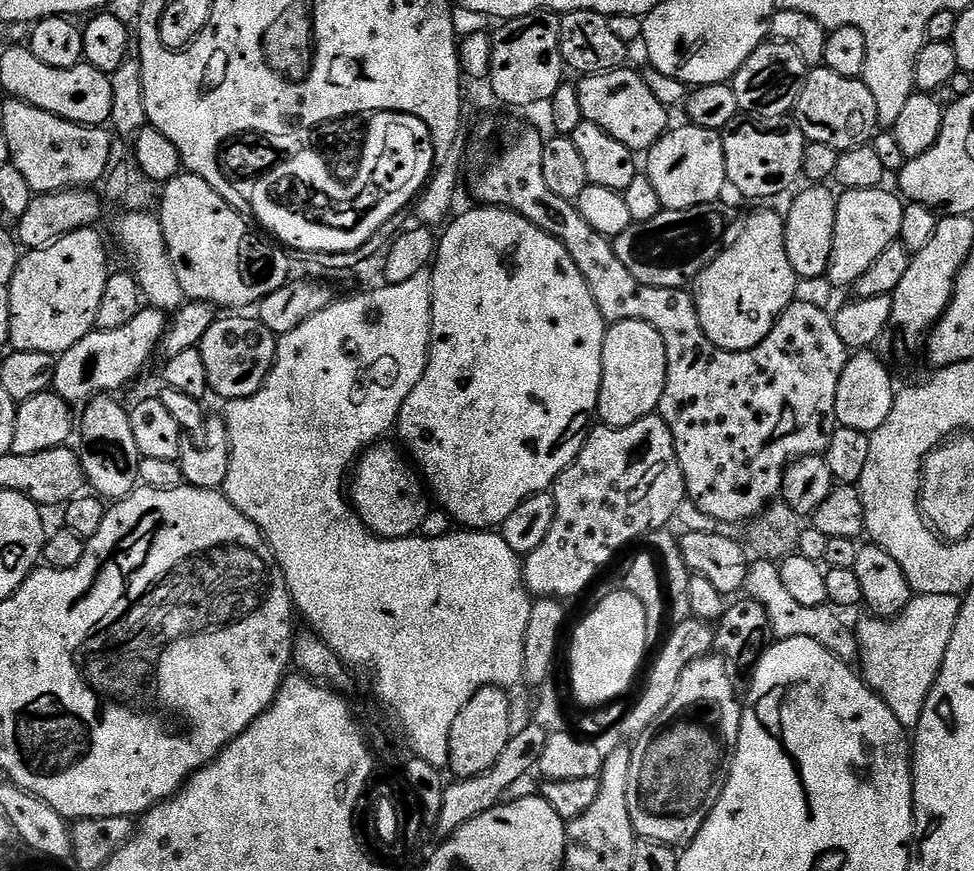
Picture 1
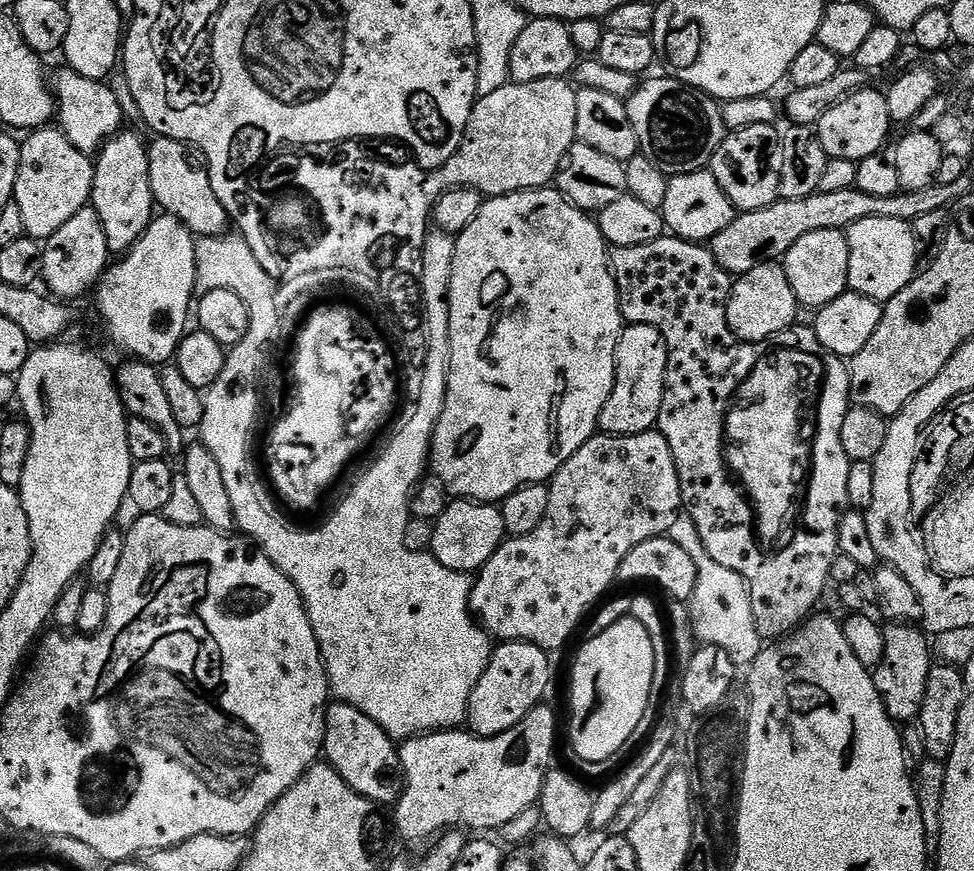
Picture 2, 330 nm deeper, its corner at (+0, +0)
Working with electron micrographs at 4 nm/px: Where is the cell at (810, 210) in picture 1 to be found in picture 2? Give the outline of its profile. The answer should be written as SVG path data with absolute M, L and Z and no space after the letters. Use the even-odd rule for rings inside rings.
M813 230L803 238L798 238L794 246L782 258L786 278L790 278L790 290L794 290L797 305L821 309L834 298L849 291L850 246L848 233L844 230Z

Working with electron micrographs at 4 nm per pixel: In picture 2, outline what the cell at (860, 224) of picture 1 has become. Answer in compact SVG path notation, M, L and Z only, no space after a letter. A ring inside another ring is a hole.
M862 218L846 229L850 246L850 274L848 287L851 291L862 294L871 300L886 302L898 294L898 290L906 290L910 281L918 275L918 253L916 235L912 232L909 221L898 218Z

